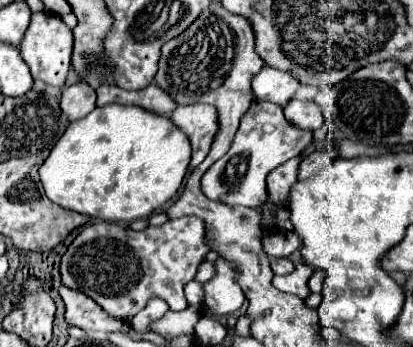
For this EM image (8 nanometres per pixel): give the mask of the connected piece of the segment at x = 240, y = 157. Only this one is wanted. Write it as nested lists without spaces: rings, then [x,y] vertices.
[[[254,101],[250,109],[242,115],[240,127],[232,139],[228,153],[218,159],[208,173],[202,177],[202,191],[208,199],[226,203],[230,207],[258,207],[268,199],[266,175],[284,161],[304,153],[312,143],[312,131],[304,131],[286,121],[282,107],[266,101]]]

